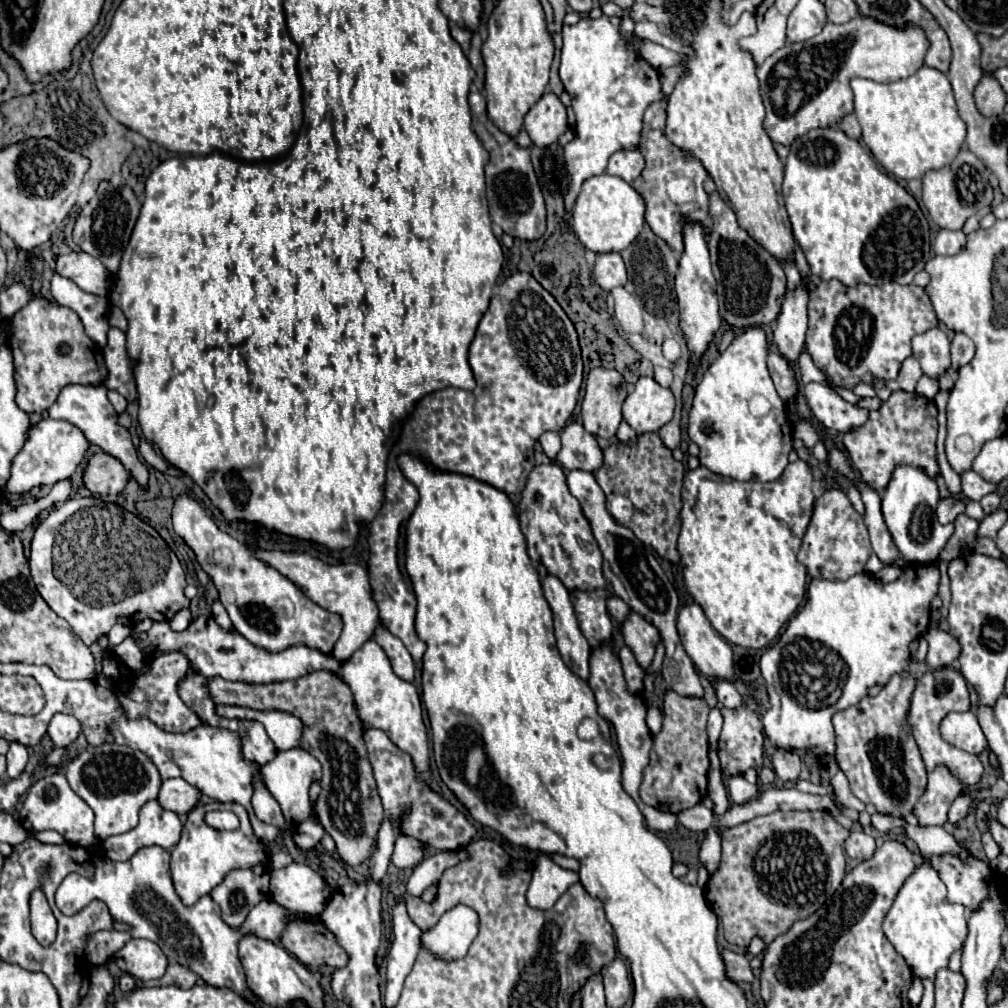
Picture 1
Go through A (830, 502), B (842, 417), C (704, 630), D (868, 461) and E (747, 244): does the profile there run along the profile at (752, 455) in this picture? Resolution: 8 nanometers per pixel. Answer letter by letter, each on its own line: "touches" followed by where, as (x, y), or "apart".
A: apart
B: apart
C: apart
D: apart
E: touches (749, 326)

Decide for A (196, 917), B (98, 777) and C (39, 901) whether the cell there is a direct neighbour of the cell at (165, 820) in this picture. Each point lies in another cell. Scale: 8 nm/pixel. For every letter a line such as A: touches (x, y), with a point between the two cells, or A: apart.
A: touches (135, 852)
B: touches (132, 827)
C: apart

